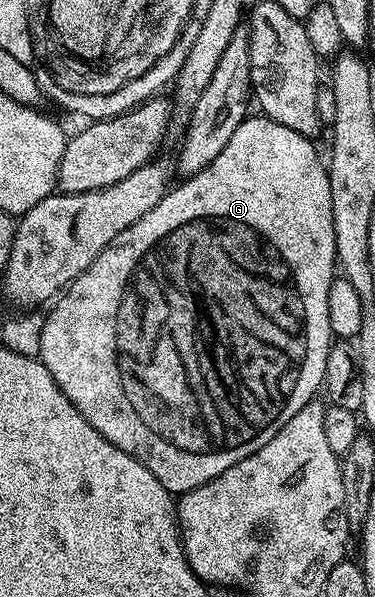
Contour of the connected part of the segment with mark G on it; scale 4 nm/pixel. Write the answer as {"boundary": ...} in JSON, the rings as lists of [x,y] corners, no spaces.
{"boundary":[[[248,116],[244,118],[242,124],[237,128],[237,132],[233,132],[229,144],[225,144],[225,148],[221,148],[221,156],[217,156],[217,160],[210,162],[201,172],[190,175],[186,180],[183,180],[180,186],[178,183],[174,188],[168,190],[167,195],[157,204],[157,208],[149,208],[149,212],[145,212],[145,216],[141,216],[141,220],[137,220],[137,224],[125,228],[125,232],[121,232],[121,236],[113,239],[103,249],[101,256],[97,256],[97,260],[93,260],[93,264],[89,264],[89,268],[85,272],[81,272],[81,276],[77,276],[77,280],[73,280],[71,285],[54,299],[53,305],[50,307],[52,310],[46,311],[43,320],[38,359],[45,364],[45,368],[49,368],[53,380],[57,380],[57,388],[61,388],[61,392],[65,392],[65,396],[69,396],[69,400],[75,405],[77,412],[81,412],[81,416],[85,416],[85,420],[89,420],[89,424],[93,424],[93,428],[97,428],[97,432],[101,432],[101,436],[105,436],[105,440],[109,440],[109,444],[121,448],[121,452],[125,452],[136,458],[141,464],[145,464],[145,468],[149,468],[149,472],[153,472],[153,476],[157,476],[157,480],[161,480],[163,487],[173,496],[182,496],[188,494],[193,488],[201,488],[201,484],[221,476],[221,472],[225,472],[225,468],[233,468],[233,464],[237,464],[237,460],[245,460],[245,456],[249,456],[253,452],[257,452],[257,448],[269,444],[269,440],[273,440],[273,436],[277,436],[277,432],[281,432],[281,428],[285,428],[285,424],[289,424],[289,420],[293,420],[293,416],[297,416],[297,412],[301,412],[301,408],[305,408],[305,404],[313,401],[318,395],[315,394],[318,390],[320,393],[325,376],[325,364],[331,351],[333,335],[329,324],[329,290],[337,277],[337,263],[335,260],[333,200],[329,184],[329,170],[324,159],[323,162],[319,159],[319,154],[315,151],[314,146],[316,143],[312,139],[293,132],[293,128],[285,128],[285,124],[277,124],[272,118],[258,117]]]}

